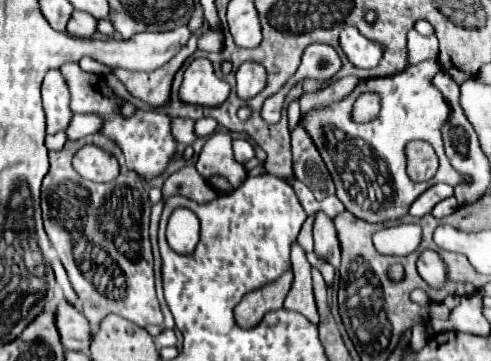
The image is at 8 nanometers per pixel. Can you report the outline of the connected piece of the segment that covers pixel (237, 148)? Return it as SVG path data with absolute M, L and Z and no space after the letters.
M247 138L233 140L233 152L235 152L237 162L241 162L241 164L245 164L245 162L255 158L255 148L253 148L251 140L247 140Z

